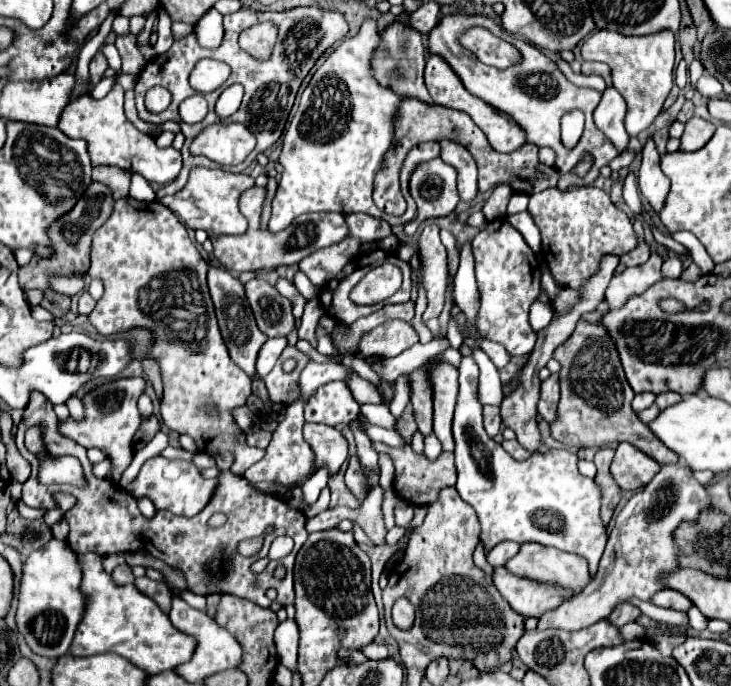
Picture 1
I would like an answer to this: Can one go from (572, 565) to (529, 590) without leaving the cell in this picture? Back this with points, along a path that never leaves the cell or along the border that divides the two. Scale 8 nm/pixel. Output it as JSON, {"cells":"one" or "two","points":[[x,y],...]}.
{"cells":"two","points":[[505,566],[505,569],[514,576],[538,581],[538,584],[561,586],[570,591],[571,598]]}

